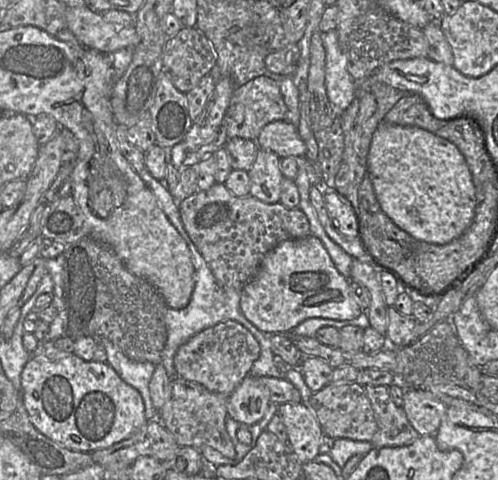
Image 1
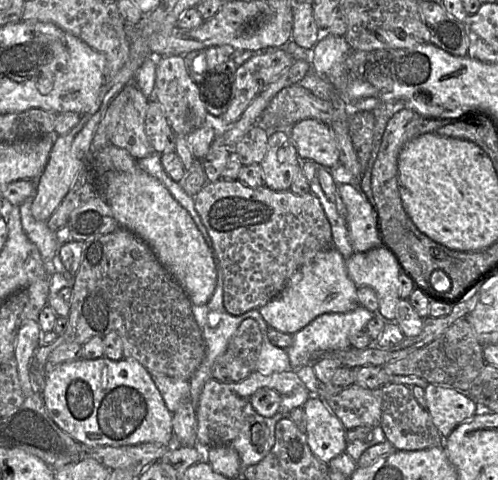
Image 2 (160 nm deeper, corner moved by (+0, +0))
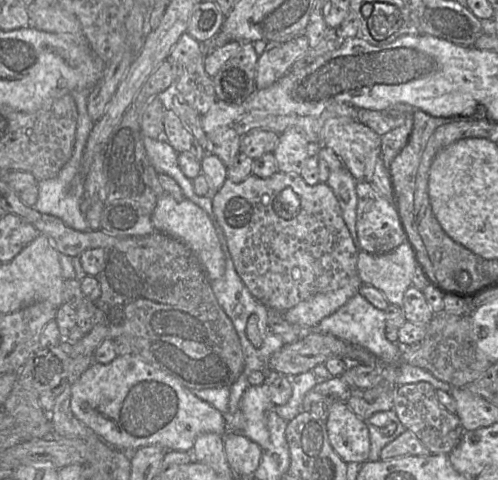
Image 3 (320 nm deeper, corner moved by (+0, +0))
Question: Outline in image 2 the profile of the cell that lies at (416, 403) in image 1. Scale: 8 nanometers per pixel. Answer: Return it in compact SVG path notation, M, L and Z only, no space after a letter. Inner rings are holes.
M429 384L425 391L426 409L439 433L445 439L458 425L480 411L465 392Z

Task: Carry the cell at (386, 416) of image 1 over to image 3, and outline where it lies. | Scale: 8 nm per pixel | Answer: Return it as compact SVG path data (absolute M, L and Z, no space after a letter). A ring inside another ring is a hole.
M427 382L404 384L395 389L392 410L406 431L383 447L380 452L381 460L410 455L448 455L459 443L465 429L458 416L439 402L436 391Z

